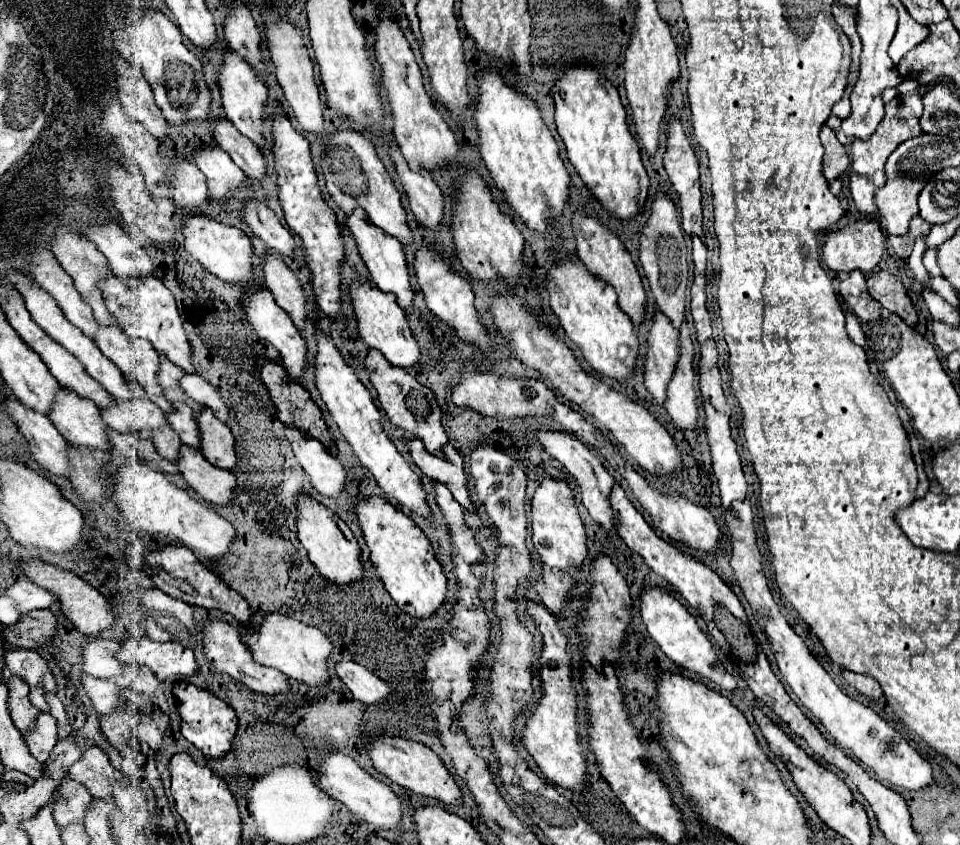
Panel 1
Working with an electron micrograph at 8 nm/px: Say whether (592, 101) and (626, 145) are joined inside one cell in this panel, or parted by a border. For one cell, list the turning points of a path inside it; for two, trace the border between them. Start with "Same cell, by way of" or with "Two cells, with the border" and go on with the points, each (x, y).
Same cell, by way of (603, 146)

